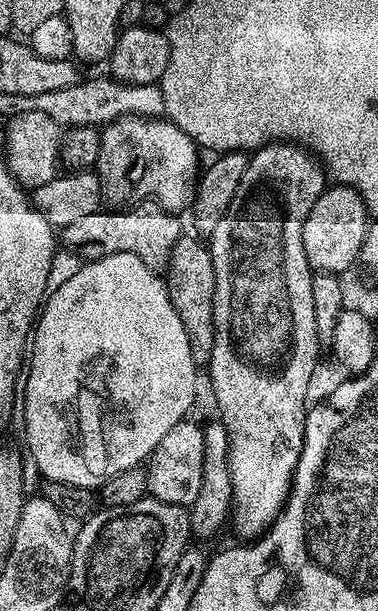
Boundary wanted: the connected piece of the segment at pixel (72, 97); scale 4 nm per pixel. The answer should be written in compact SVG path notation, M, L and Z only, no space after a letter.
M103 75L89 81L82 80L75 86L50 93L21 96L21 111L35 111L47 114L62 127L75 124L89 126L111 123L124 115L141 115L145 118L158 118L165 112L160 84L131 85Z

